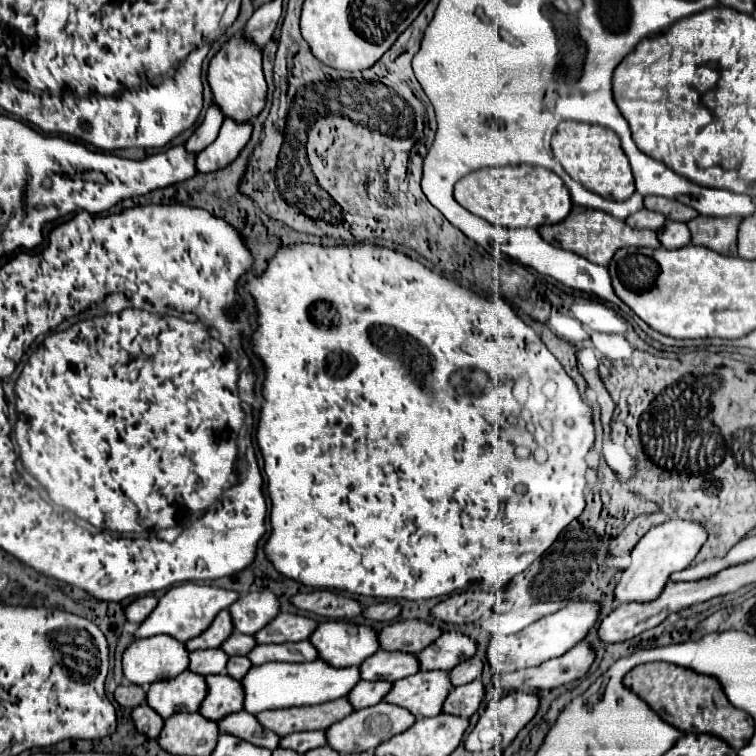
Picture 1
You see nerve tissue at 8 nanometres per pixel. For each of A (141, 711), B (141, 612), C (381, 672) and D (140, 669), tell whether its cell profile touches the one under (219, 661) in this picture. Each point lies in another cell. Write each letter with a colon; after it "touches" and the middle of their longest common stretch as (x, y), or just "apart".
A: apart
B: apart
C: apart
D: touches (188, 660)

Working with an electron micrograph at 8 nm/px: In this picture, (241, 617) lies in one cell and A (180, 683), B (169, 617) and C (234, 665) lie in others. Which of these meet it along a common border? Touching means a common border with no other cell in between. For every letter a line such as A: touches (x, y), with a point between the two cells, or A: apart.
A: apart
B: touches (234, 602)
C: apart

